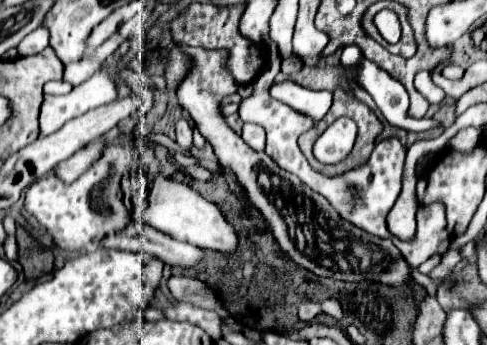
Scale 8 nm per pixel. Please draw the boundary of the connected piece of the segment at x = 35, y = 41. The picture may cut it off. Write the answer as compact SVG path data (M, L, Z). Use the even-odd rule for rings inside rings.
M39 27L33 33L29 33L21 43L19 43L19 55L33 55L39 53L49 45L49 29Z

